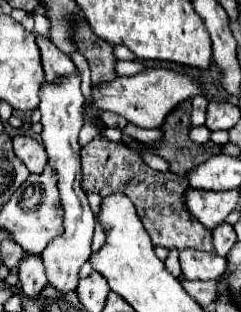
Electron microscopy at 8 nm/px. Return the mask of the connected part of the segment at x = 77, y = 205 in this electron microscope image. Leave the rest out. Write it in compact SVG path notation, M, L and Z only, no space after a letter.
M76 70L74 76L66 80L58 80L58 84L44 84L40 92L40 106L42 112L42 144L48 152L48 166L56 172L60 202L64 210L64 234L54 238L48 248L42 252L48 282L58 290L76 290L78 286L78 270L90 258L92 252L92 234L94 234L94 212L86 200L86 192L80 184L82 170L80 170L80 144L78 132L84 126L84 96L80 92L80 72Z

